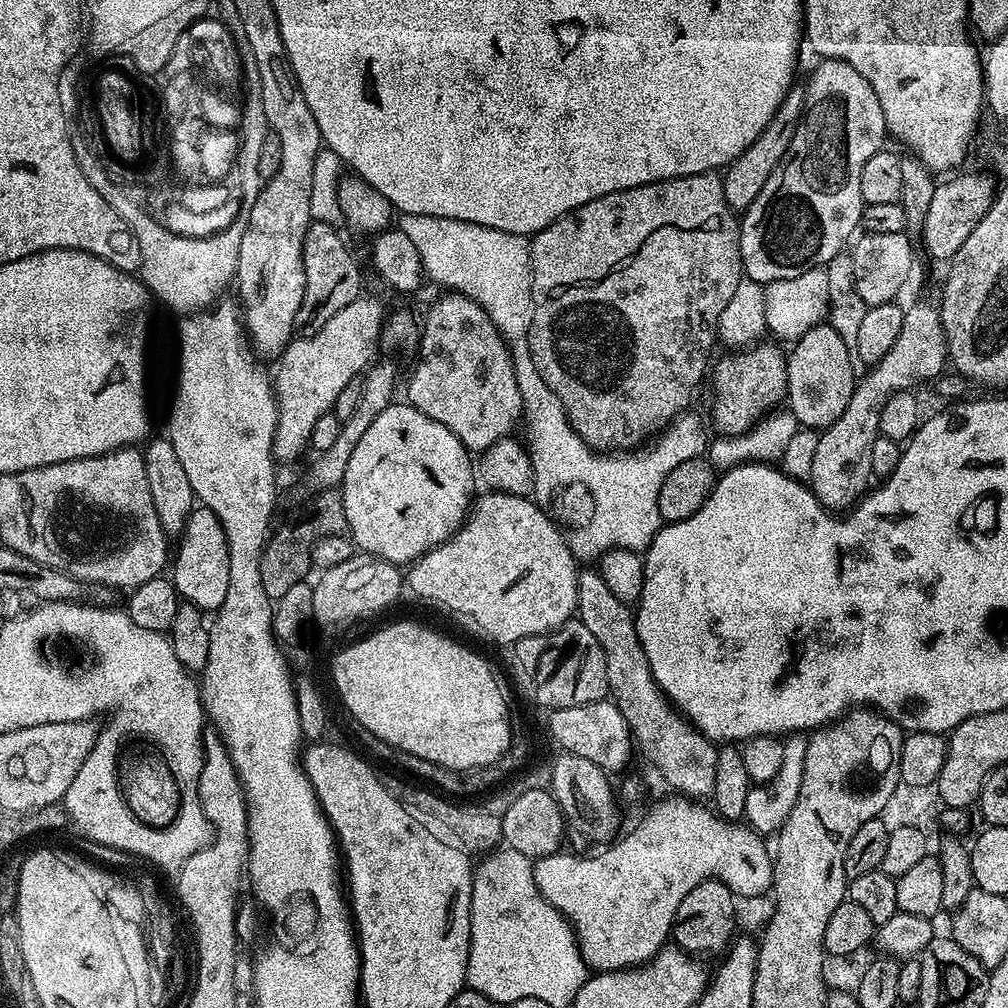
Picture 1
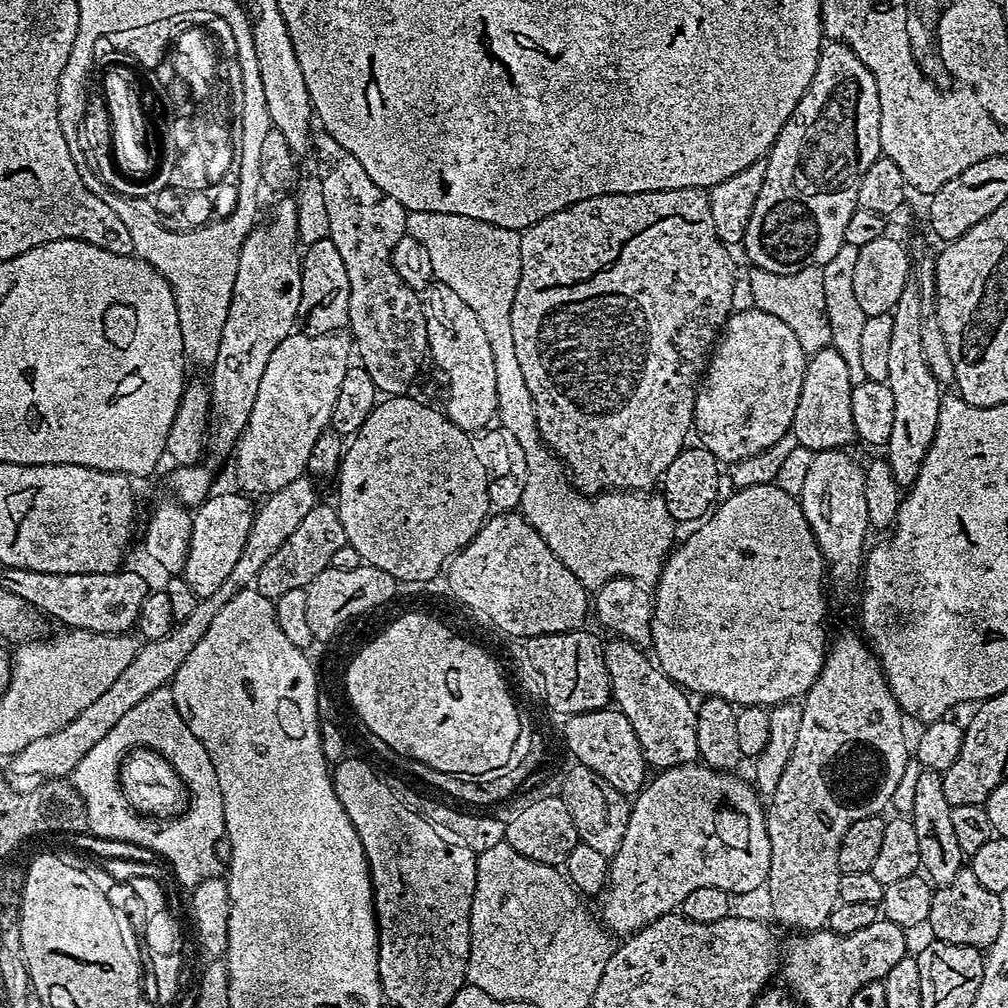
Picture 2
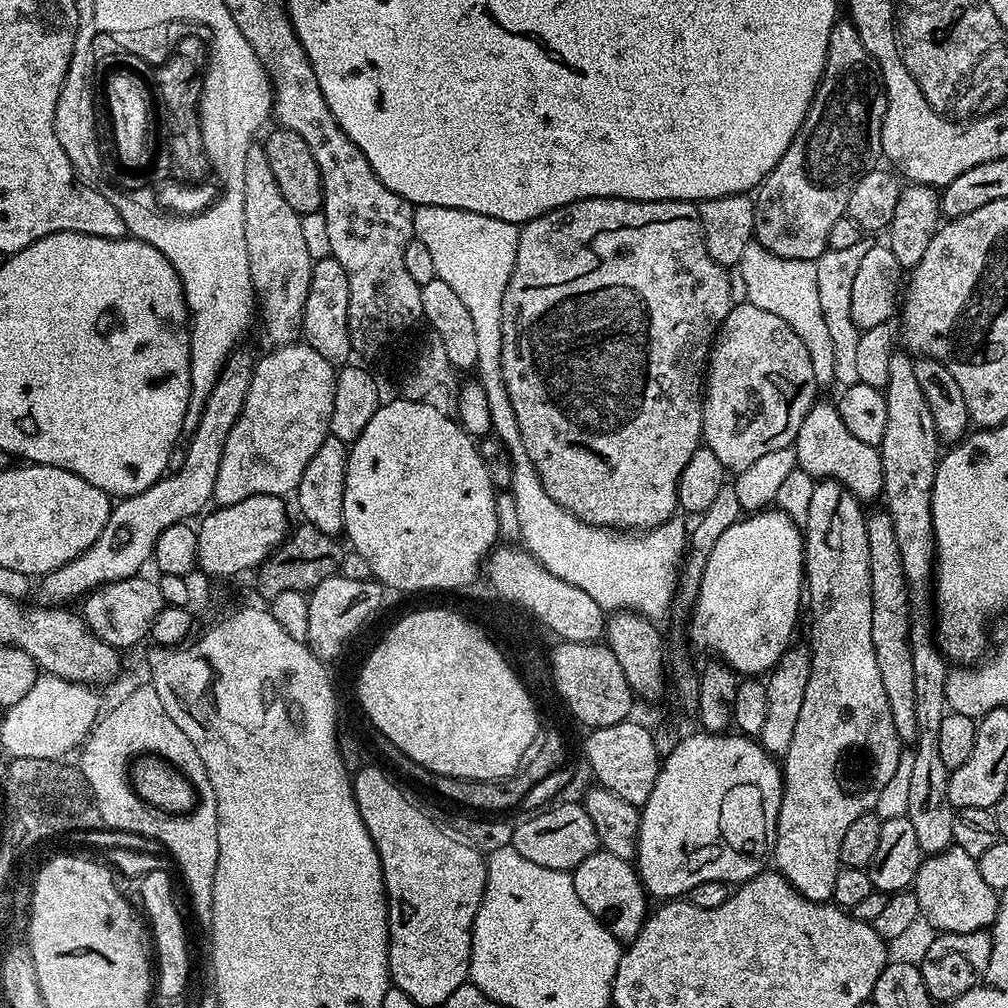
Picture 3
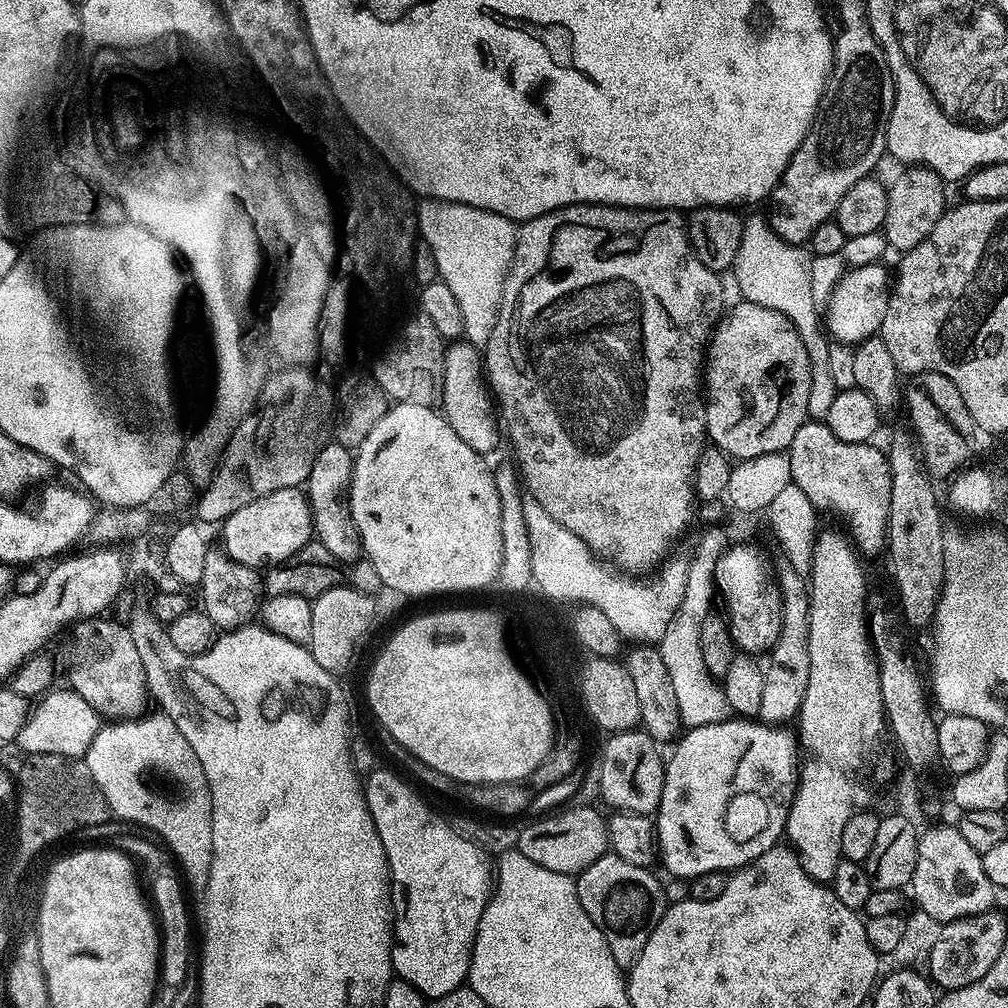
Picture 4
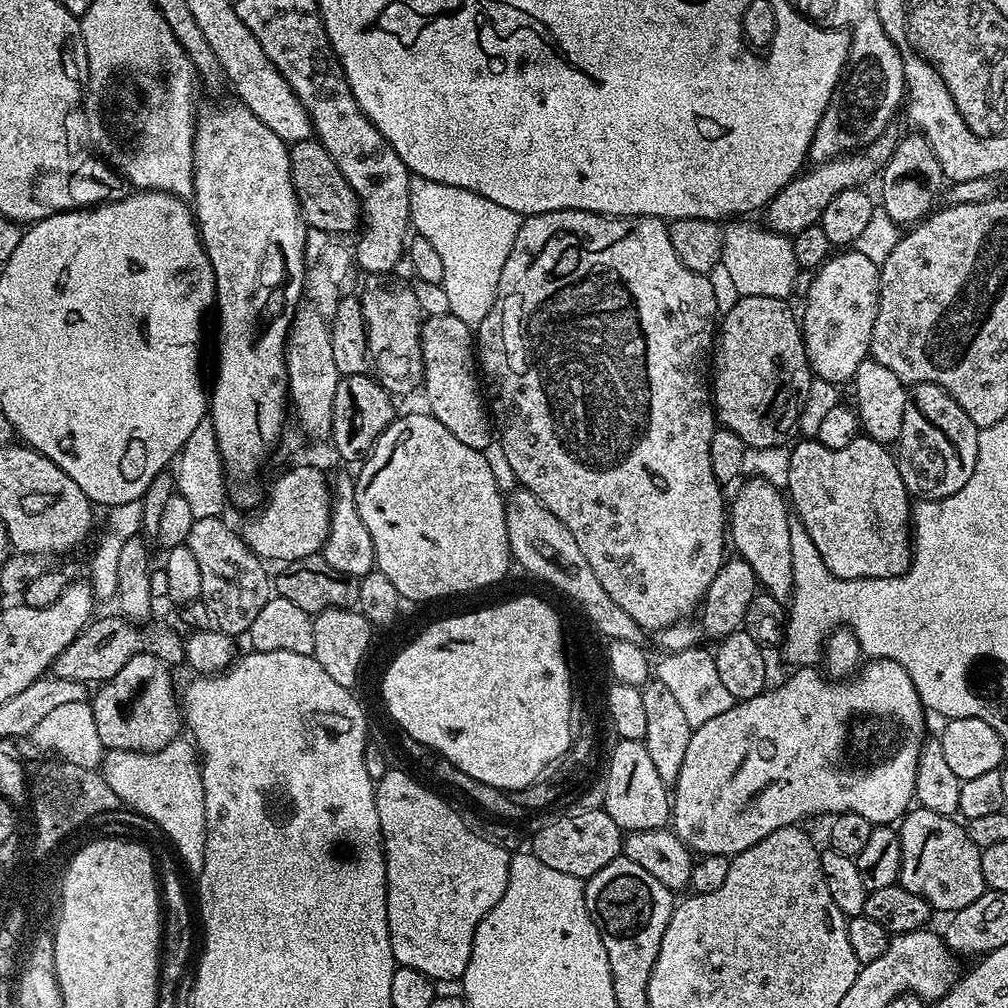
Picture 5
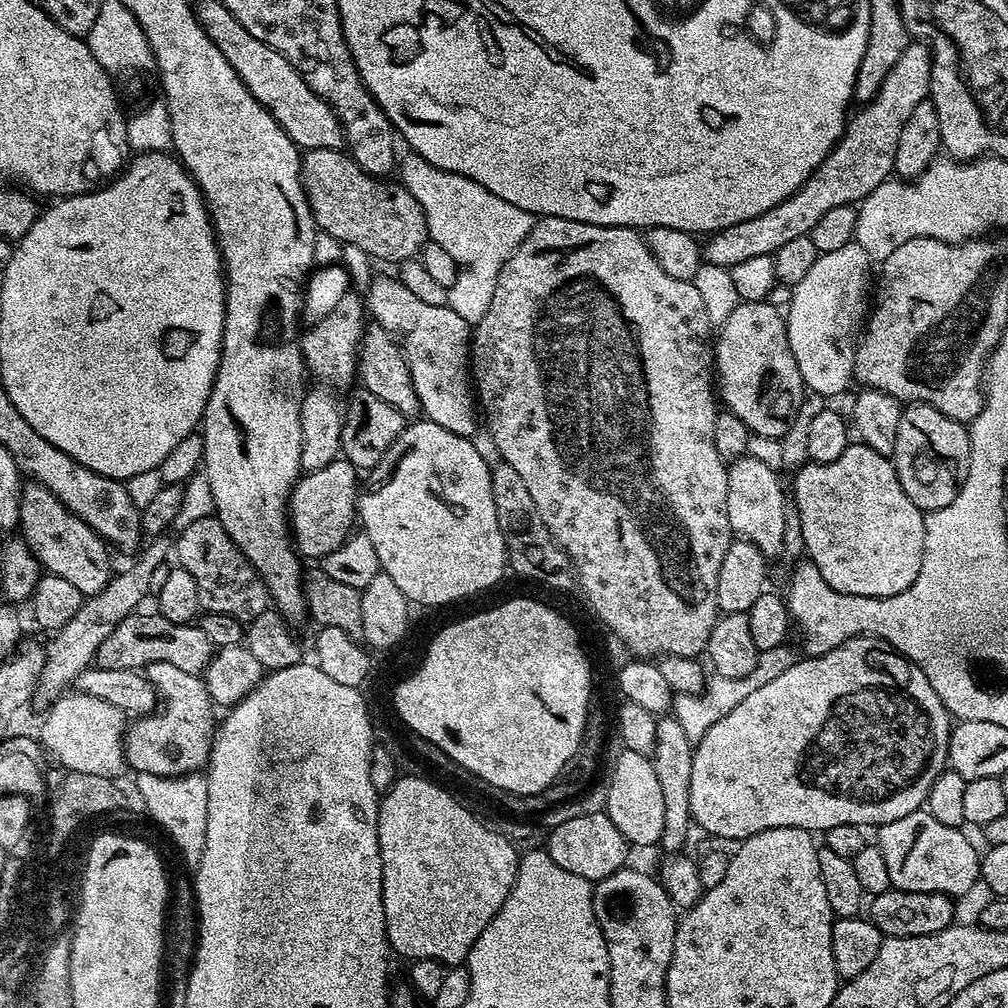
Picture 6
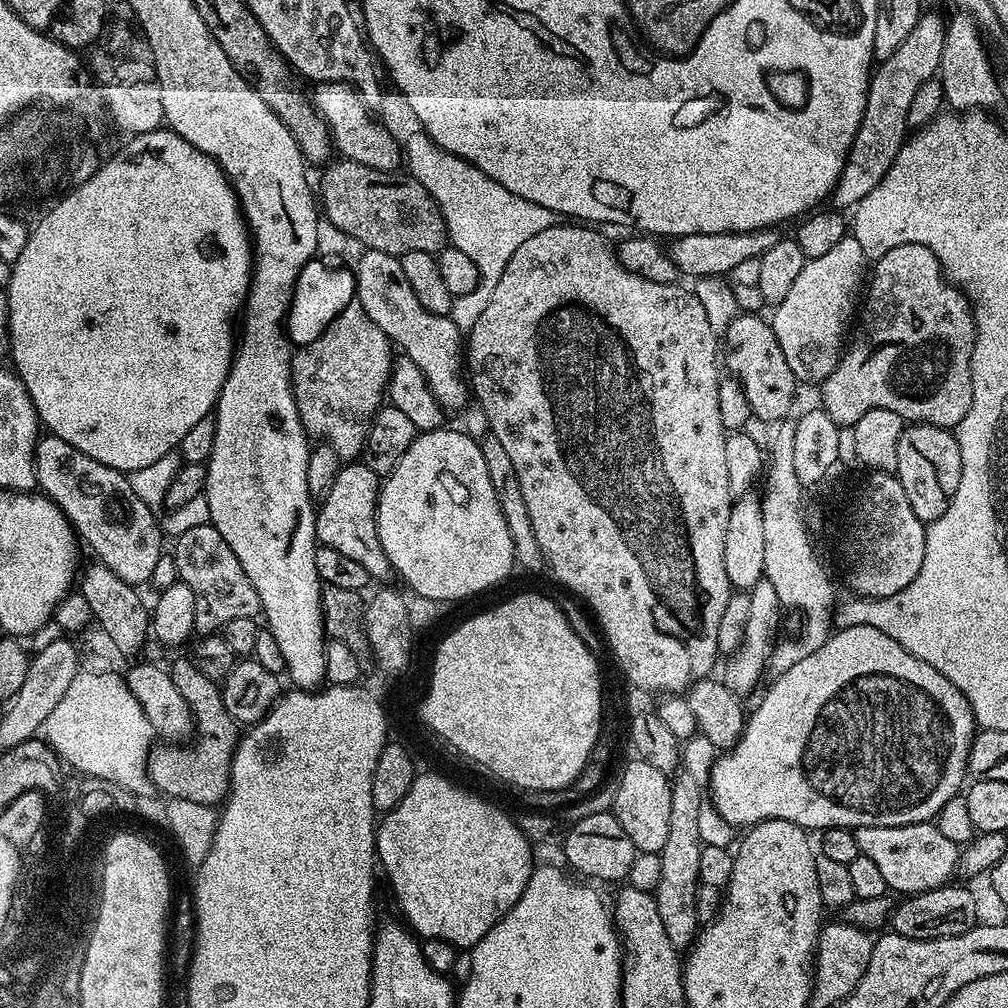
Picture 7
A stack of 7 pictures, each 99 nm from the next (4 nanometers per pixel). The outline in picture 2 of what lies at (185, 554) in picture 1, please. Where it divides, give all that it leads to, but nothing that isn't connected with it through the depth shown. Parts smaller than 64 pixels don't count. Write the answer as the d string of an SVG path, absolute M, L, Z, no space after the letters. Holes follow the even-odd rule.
M239 491L219 492L195 505L192 512L190 554L186 554L182 578L198 598L214 594L214 590L222 586L226 574L234 570L234 562L242 558L242 546L246 546L246 538L254 515L254 504L248 501L251 499L247 495Z

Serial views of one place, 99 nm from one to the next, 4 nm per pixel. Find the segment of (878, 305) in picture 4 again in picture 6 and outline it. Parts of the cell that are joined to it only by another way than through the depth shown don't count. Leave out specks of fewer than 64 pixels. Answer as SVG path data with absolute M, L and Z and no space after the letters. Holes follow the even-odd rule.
M853 242L838 250L819 253L806 278L791 289L792 297L786 309L786 334L809 393L831 398L853 387L858 337L870 308L873 276L874 261L862 246Z

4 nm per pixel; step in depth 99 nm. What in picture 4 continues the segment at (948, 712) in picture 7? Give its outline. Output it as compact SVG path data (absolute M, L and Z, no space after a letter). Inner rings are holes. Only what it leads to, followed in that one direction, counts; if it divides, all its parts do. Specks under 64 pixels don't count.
M729 718L718 722L717 724L707 724L697 728L689 728L675 741L676 749L672 752L672 757L667 757L664 766L664 785L662 786L662 798L654 813L655 821L655 839L658 841L659 859L664 859L664 868L668 872L673 872L676 876L685 876L691 878L701 876L707 872L728 872L737 868L744 868L750 862L754 862L766 850L777 847L776 840L785 835L788 826L788 804L784 802L791 801L798 783L798 760L796 764L796 748L798 749L798 740L795 735L792 736L784 726L773 726L761 722L756 718Z

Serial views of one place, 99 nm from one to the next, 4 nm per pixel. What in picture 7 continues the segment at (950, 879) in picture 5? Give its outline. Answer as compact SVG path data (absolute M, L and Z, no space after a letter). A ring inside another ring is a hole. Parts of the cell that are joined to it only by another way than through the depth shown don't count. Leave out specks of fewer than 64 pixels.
M935 823L906 826L862 826L855 829L861 856L871 858L886 878L886 886L893 893L915 894L932 888L943 888L952 875L956 876L961 849L942 835Z

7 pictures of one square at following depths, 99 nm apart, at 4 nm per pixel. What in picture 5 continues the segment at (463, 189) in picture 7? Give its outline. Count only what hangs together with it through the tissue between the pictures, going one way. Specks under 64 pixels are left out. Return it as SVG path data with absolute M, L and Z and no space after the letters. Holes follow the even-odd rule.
M412 176L410 180L409 214L415 235L426 238L426 242L430 242L442 257L443 285L451 315L469 326L478 326L494 306L498 278L502 278L502 266L506 266L514 238L518 238L522 217L514 210L506 210L506 206L498 206L498 202L490 202L490 198L482 194L462 190L458 186L446 186L442 182L430 182L421 176Z

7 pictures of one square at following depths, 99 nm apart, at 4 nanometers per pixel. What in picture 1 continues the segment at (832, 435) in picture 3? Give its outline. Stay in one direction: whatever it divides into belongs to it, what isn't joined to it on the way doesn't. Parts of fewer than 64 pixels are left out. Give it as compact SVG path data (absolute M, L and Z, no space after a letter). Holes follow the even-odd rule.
M825 322L806 330L802 338L791 345L792 353L787 353L788 383L786 408L794 414L797 425L808 430L823 430L830 427L849 405L858 383L858 372L852 369L853 353L846 342Z

